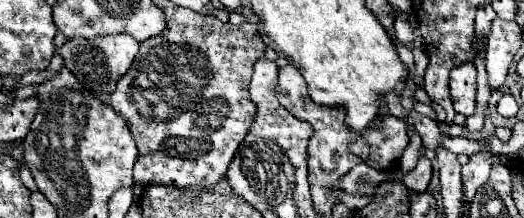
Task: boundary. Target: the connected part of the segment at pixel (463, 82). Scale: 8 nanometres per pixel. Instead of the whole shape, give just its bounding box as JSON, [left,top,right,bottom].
[449,62,477,116]

